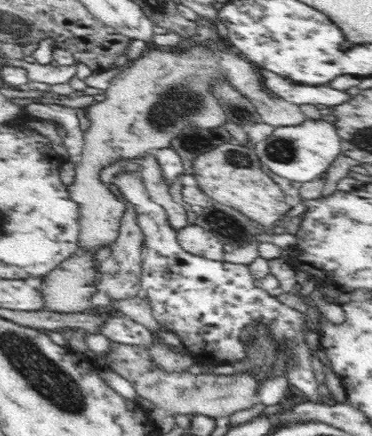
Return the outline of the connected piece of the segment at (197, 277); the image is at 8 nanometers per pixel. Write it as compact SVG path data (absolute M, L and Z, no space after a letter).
M117 169L112 171L112 183L117 187L115 193L135 206L140 216L140 224L144 228L144 240L147 247L144 249L141 264L141 288L147 292L154 318L165 327L168 333L178 334L181 346L185 347L195 358L209 363L221 363L223 365L233 365L237 361L243 361L247 357L245 353L245 343L240 340L240 333L249 325L264 323L268 325L268 331L275 341L275 350L278 343L285 343L285 353L287 362L284 376L289 380L289 384L296 387L307 397L309 402L323 402L318 393L318 382L315 380L313 368L311 368L311 353L305 342L305 314L297 309L288 307L279 302L277 297L271 296L266 291L264 284L255 281L249 266L230 262L218 262L198 255L193 255L177 242L177 232L170 226L165 208L155 203L146 192L143 178L139 172L118 173Z

